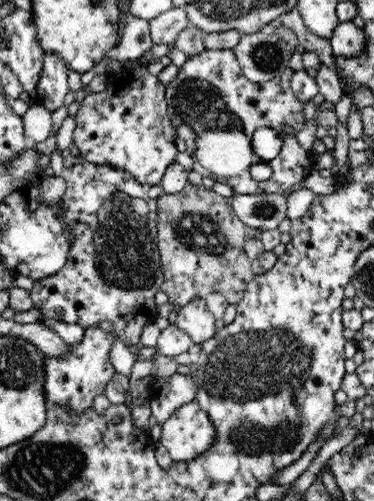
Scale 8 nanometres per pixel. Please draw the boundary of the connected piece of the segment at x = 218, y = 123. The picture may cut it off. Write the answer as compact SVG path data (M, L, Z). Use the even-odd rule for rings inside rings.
M232 49L204 50L198 56L188 57L188 62L179 67L176 77L167 84L165 99L167 100L167 116L176 128L177 136L182 137L187 144L187 151L196 162L194 169L202 175L209 175L217 182L228 184L235 194L283 194L294 184L301 184L302 180L313 172L317 154L306 151L295 136L284 136L283 125L287 124L296 132L305 126L303 102L294 95L290 85L294 70L288 67L280 76L268 82L250 82L241 71L240 64ZM258 128L272 128L282 135L280 154L268 161L272 174L267 181L256 181L250 175L249 167L261 162L260 157L253 152L252 135Z

